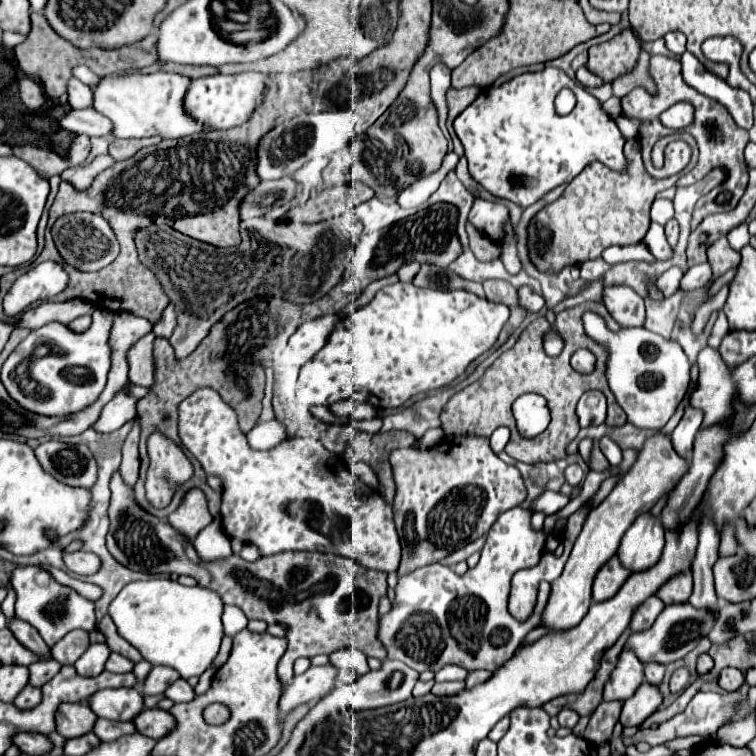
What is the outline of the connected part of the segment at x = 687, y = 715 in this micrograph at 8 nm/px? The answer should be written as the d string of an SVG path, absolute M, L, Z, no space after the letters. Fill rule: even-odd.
M742 685L736 693L726 693L726 695L720 695L720 693L714 693L714 691L698 691L694 695L694 699L688 703L688 707L682 713L678 713L676 717L668 719L658 729L640 729L634 735L624 735L622 733L620 739L622 739L624 745L636 745L640 741L646 741L648 745L662 745L668 739L688 737L688 735L700 735L704 739L716 739L716 731L732 717L734 703L746 699L746 691L748 691L748 685Z

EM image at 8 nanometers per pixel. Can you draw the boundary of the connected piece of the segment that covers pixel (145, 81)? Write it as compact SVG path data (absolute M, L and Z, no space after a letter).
M152 73L152 75L130 75L130 77L104 77L98 87L94 87L94 109L106 115L114 123L114 137L152 137L160 135L186 137L192 133L210 131L206 125L190 117L184 107L186 91L190 89L190 79L178 73Z

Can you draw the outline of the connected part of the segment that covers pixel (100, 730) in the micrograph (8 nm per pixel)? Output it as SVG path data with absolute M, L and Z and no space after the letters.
M98 719L96 731L94 731L94 735L98 735L102 741L118 741L120 737L132 735L132 733L138 733L134 723L118 723L108 719Z

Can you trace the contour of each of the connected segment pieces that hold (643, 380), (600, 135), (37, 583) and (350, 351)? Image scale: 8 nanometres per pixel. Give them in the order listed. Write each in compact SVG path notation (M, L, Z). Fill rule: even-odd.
M584 313L584 329L588 337L600 343L608 351L606 379L618 401L618 405L628 415L628 423L660 431L668 419L676 413L684 393L688 389L688 369L690 361L676 341L668 341L648 329L620 329L612 333L606 321L596 313ZM654 347L654 351L652 351Z
M546 67L538 73L524 73L500 87L482 89L478 99L468 105L460 113L460 117L456 117L454 129L466 149L472 177L494 197L508 199L520 207L528 207L554 187L570 183L592 161L600 161L608 169L620 173L628 169L628 159L624 155L626 139L622 137L618 125L602 111L600 103L580 83L576 83L562 69L556 67ZM562 89L570 89L578 101L572 113L564 117L554 111L554 99Z
M16 567L10 579L14 591L16 591L16 617L32 623L32 627L38 629L40 637L46 641L46 645L56 645L66 633L74 629L96 629L96 611L94 603L74 589L58 583L48 571L42 567Z
M394 283L382 287L376 297L338 321L328 337L328 345L312 357L302 369L296 385L296 399L302 405L324 405L330 407L342 399L354 399L368 403L376 409L398 409L410 397L418 393L428 393L446 387L456 377L460 377L466 367L488 351L510 317L508 305L498 305L476 297L464 290L450 290L448 287L420 289L412 283Z

